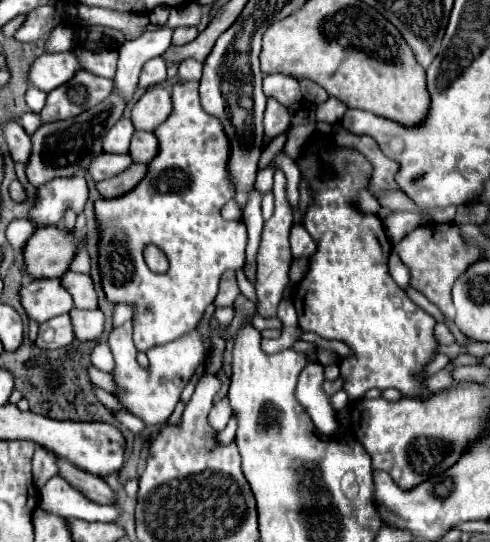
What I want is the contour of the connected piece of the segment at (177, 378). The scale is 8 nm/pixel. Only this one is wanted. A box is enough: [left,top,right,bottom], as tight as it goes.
[108,322,204,426]

